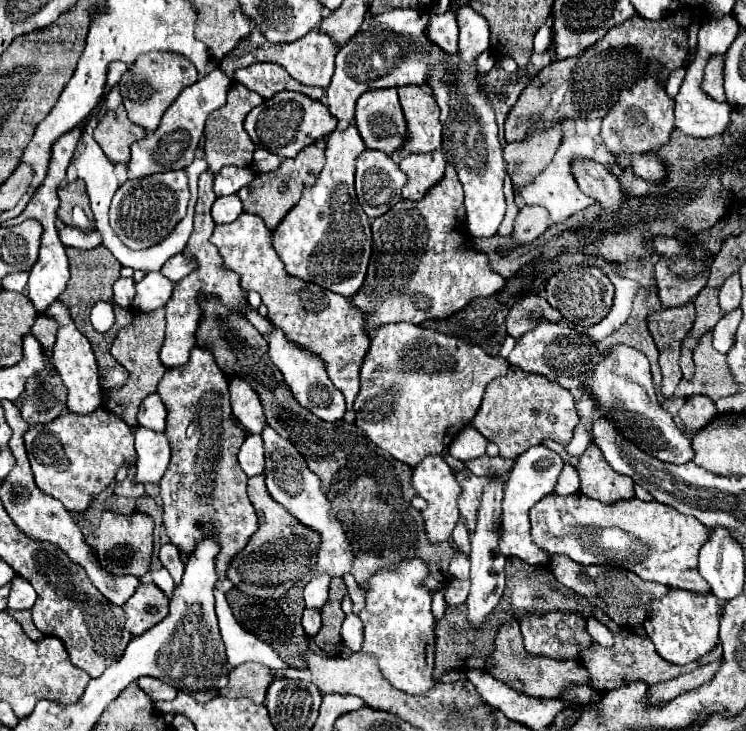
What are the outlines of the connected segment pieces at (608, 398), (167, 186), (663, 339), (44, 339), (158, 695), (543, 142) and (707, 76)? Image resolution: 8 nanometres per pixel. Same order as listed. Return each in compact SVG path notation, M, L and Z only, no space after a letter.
M538 321L534 331L516 341L516 347L508 355L508 363L520 367L522 371L550 377L570 391L590 393L592 389L592 395L598 401L598 413L612 419L626 439L636 443L652 457L666 463L688 463L694 459L690 439L674 425L670 413L664 411L656 401L650 365L644 353L628 345L616 345L606 357L600 357L594 343L590 343L588 337L576 327Z
M166 171L126 181L112 199L110 225L126 247L148 249L164 241L174 231L178 221L182 221L182 217L186 215L188 199L190 193L186 171Z
M686 303L684 307L664 309L646 317L648 331L660 351L658 363L662 369L662 395L666 399L674 395L674 389L682 379L678 367L680 345L686 333L690 331L694 319L696 319L696 311L692 303Z
M38 315L30 331L40 341L44 353L50 359L52 357L52 349L54 349L54 341L56 341L56 333L58 333L58 323L52 317L48 317L48 315Z
M140 677L138 679L138 685L140 689L152 699L152 701L172 701L176 697L176 689L154 679L154 677Z
M562 123L552 125L550 129L534 129L526 141L506 143L504 159L508 171L514 171L514 187L520 189L528 185L554 157L556 149L562 143Z
M724 55L712 57L704 69L702 91L708 93L708 97L712 97L714 101L726 101L722 87L722 69L724 69Z

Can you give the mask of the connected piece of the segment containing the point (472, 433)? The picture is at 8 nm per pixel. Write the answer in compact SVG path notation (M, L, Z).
M466 427L466 429L462 429L462 431L458 433L458 437L450 443L448 453L454 455L454 457L460 459L460 461L470 461L470 459L476 459L476 457L486 455L486 447L488 447L486 437L482 437L476 429Z

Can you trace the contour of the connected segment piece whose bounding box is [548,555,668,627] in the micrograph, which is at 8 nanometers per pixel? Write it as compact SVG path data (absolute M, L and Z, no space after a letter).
M550 555L548 567L550 567L550 571L554 573L554 577L562 585L570 587L578 595L584 595L594 607L602 609L620 627L644 623L644 619L646 619L646 609L644 609L646 601L652 601L654 597L662 597L668 591L666 585L652 583L652 581L642 581L638 575L634 575L632 571L626 571L622 567L580 565L580 563L574 563L566 555Z

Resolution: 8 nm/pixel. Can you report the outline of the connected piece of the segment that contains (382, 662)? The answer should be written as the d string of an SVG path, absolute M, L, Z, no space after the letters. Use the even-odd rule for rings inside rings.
M404 559L392 571L376 573L374 577L370 577L370 585L364 587L366 607L358 614L364 623L362 651L376 655L384 679L410 695L422 695L434 685L432 669L436 621L430 611L432 595L426 587L422 587L426 575L428 567L422 559ZM402 623L408 623L408 635L394 635L398 629L402 629Z

